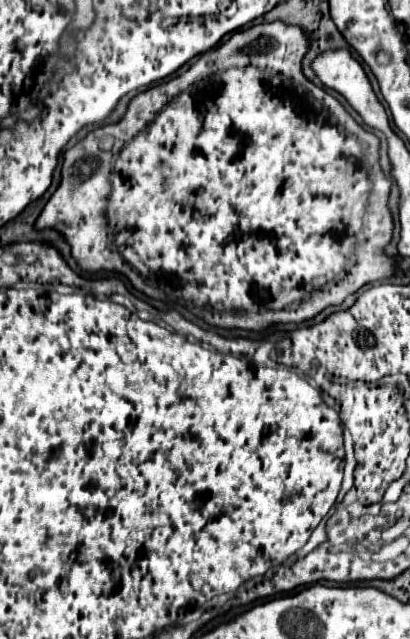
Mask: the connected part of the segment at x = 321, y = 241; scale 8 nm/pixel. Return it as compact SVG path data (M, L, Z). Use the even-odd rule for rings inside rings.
M281 21L253 25L249 29L235 31L231 35L231 39L227 39L225 43L203 53L185 73L133 97L133 101L129 103L127 115L119 123L105 125L105 127L91 131L83 141L79 141L75 147L71 147L65 153L61 185L47 201L35 227L37 229L45 229L45 227L59 229L67 237L67 241L71 245L71 253L83 269L89 269L89 271L105 269L105 271L123 273L131 279L133 287L141 289L146 296L163 302L167 295L169 299L193 301L199 307L205 305L200 309L198 307L189 309L193 314L215 327L243 327L243 329L257 331L257 329L263 329L263 327L267 327L271 323L279 323L279 321L301 323L305 319L313 319L327 305L341 305L347 295L355 293L365 283L379 281L379 279L393 275L393 259L389 259L381 253L381 247L385 247L391 241L391 229L393 229L393 219L385 205L387 191L383 191L383 195L371 193L373 189L375 191L389 189L389 185L391 185L385 179L385 175L381 173L378 154L379 140L362 126L357 125L357 121L341 107L341 103L335 97L331 97L329 93L325 93L323 89L315 87L311 81L305 79L305 75L301 73L301 59L307 51L307 43L309 41L305 41L303 29L297 29L295 25L285 25ZM105 209L107 209L109 233L107 233Z

